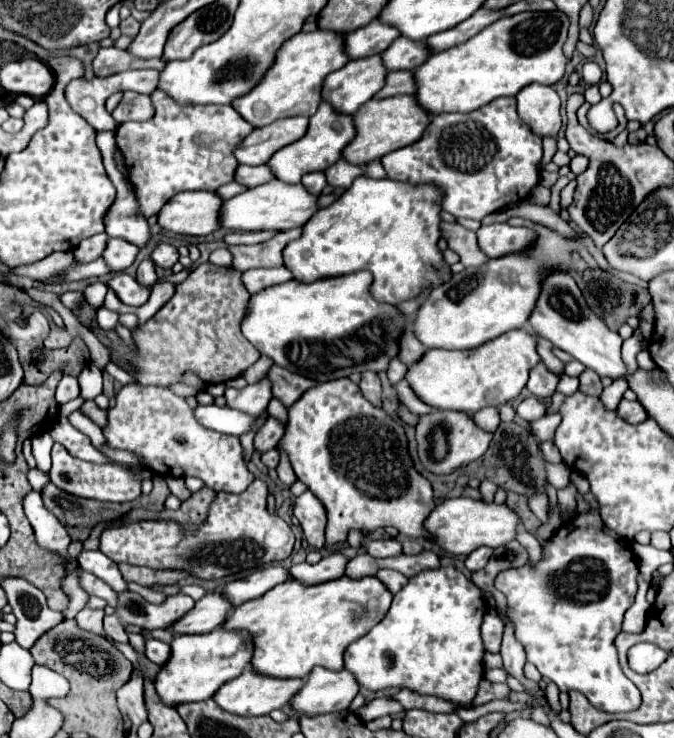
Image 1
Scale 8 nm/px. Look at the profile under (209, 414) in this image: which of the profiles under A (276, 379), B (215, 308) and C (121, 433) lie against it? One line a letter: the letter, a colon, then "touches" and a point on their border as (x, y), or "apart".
A: apart
B: apart
C: touches (211, 429)

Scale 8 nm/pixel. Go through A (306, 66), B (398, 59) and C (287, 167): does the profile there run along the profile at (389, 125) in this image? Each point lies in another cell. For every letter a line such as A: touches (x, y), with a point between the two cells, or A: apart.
A: apart
B: apart
C: touches (351, 139)

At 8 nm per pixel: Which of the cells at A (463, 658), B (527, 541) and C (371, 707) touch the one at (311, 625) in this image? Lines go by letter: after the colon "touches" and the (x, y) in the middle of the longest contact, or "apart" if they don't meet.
A: touches (367, 631)
B: apart
C: apart

